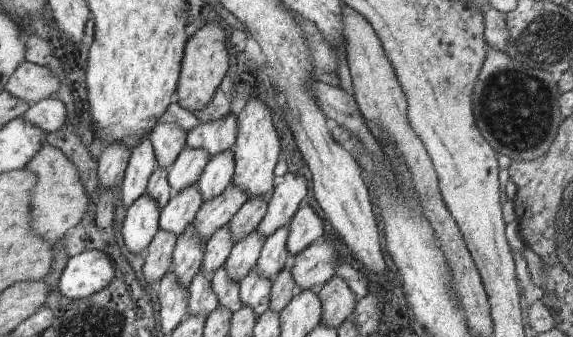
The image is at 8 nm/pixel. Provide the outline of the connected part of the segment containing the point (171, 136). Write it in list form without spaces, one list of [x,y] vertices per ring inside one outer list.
[[[163,123],[154,127],[150,133],[150,143],[154,150],[157,167],[169,169],[186,146],[188,133],[181,126]]]

